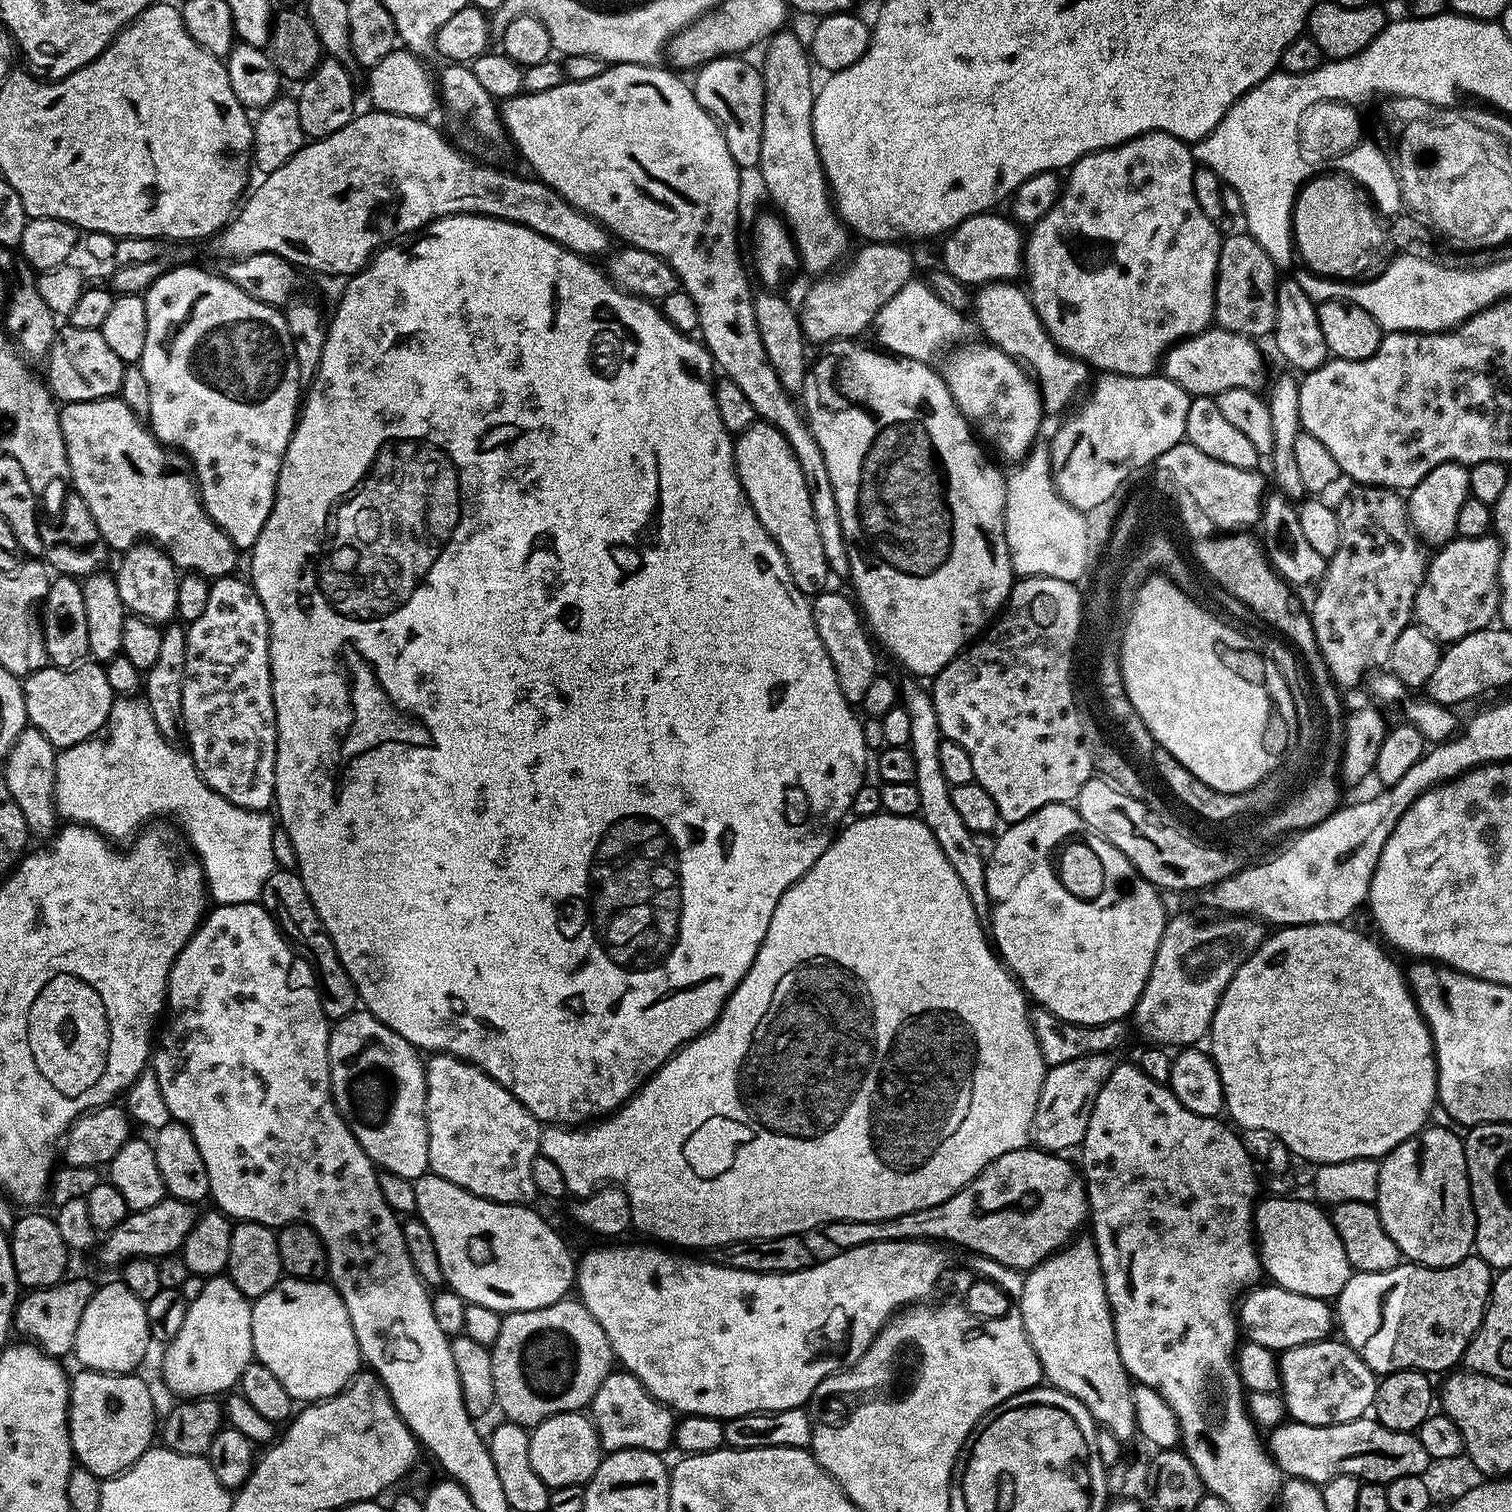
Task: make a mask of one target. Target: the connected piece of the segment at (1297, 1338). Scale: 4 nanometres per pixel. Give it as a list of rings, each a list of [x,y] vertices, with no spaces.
[[[1271,1282],[1253,1286],[1238,1300],[1238,1328],[1251,1343],[1266,1346],[1277,1354],[1294,1346],[1306,1346],[1310,1342],[1329,1339],[1334,1332],[1334,1308],[1322,1298],[1310,1298],[1310,1294],[1294,1294],[1294,1290],[1279,1288]]]

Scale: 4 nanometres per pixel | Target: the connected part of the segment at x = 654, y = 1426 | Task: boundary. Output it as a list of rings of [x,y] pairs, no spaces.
[[[613,1370],[608,1373],[608,1377],[594,1394],[590,1415],[596,1426],[600,1447],[605,1453],[641,1448],[647,1452],[664,1454],[668,1447],[673,1447],[677,1417],[671,1408],[667,1408],[647,1392],[638,1378],[626,1371]]]

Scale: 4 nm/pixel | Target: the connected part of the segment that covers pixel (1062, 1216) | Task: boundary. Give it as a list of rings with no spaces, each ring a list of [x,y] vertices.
[[[1035,1146],[1010,1150],[1010,1154],[1002,1154],[1002,1158],[990,1161],[969,1184],[960,1186],[958,1194],[946,1198],[946,1202],[938,1206],[930,1206],[926,1210],[912,1210],[910,1214],[902,1214],[898,1218],[874,1222],[838,1219],[825,1225],[822,1233],[824,1232],[825,1238],[839,1251],[869,1245],[870,1242],[894,1240],[927,1240],[943,1242],[945,1245],[957,1244],[960,1248],[969,1248],[969,1253],[985,1256],[994,1262],[1002,1262],[1002,1266],[1010,1266],[1017,1272],[1027,1273],[1029,1268],[1038,1266],[1047,1256],[1059,1252],[1083,1229],[1080,1228],[1083,1224],[1085,1227],[1089,1219],[1088,1190],[1083,1175],[1078,1171],[1077,1165],[1073,1161],[1072,1165],[1068,1159],[1067,1155],[1046,1152]]]

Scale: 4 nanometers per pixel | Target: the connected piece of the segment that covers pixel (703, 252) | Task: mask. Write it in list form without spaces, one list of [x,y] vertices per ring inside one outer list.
[[[614,64],[609,66],[598,78],[586,78],[586,82],[574,82],[568,80],[565,83],[554,86],[554,90],[542,90],[542,94],[524,92],[519,96],[511,96],[502,104],[502,123],[507,135],[512,135],[518,151],[524,155],[524,160],[533,168],[535,179],[543,184],[549,184],[553,190],[566,198],[578,210],[582,210],[588,216],[592,216],[613,237],[616,236],[625,245],[642,250],[650,250],[650,254],[658,254],[658,258],[666,261],[678,274],[680,287],[690,298],[694,298],[694,306],[698,310],[699,339],[713,358],[715,367],[720,368],[727,379],[734,382],[734,386],[742,389],[742,394],[750,398],[757,417],[765,424],[772,424],[784,435],[786,442],[790,442],[790,450],[794,450],[794,458],[798,458],[798,466],[802,466],[802,474],[806,478],[806,486],[810,494],[810,502],[814,510],[814,522],[818,522],[818,538],[822,538],[822,550],[826,554],[826,562],[833,573],[847,577],[851,573],[850,554],[848,543],[844,540],[842,530],[842,518],[838,514],[838,502],[835,498],[834,486],[831,482],[830,470],[827,469],[826,454],[822,452],[822,446],[818,444],[818,438],[814,438],[812,429],[802,411],[801,405],[796,404],[793,397],[778,380],[778,374],[774,374],[774,366],[770,366],[770,358],[766,358],[766,346],[762,346],[762,338],[758,334],[758,322],[754,322],[754,288],[748,285],[748,276],[744,273],[744,264],[740,261],[740,244],[736,241],[736,223],[740,220],[740,176],[742,169],[736,165],[730,154],[730,146],[726,146],[726,138],[722,130],[716,125],[716,120],[698,102],[693,85],[683,80],[683,75],[669,70],[667,67],[653,66],[650,64]]]

